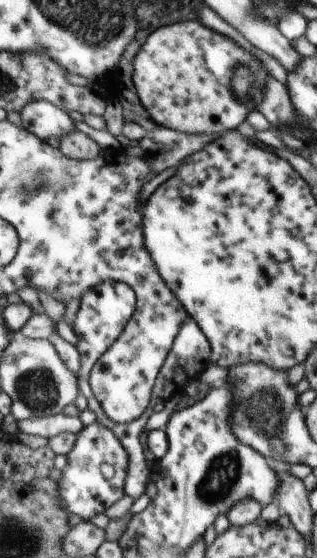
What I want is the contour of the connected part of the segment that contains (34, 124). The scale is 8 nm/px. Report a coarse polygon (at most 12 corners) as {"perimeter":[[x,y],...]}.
{"perimeter":[[47,101],[20,112],[22,127],[42,141],[67,136],[74,120]]}

